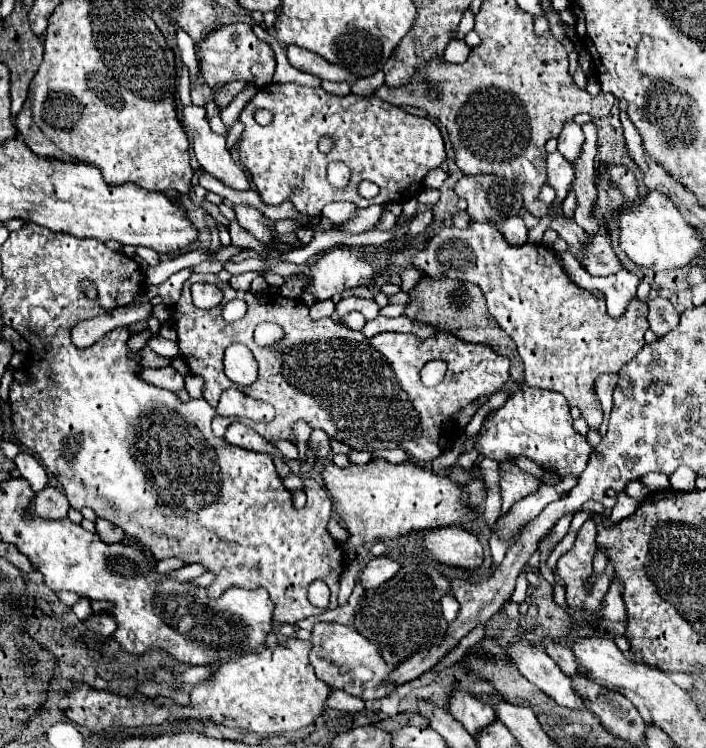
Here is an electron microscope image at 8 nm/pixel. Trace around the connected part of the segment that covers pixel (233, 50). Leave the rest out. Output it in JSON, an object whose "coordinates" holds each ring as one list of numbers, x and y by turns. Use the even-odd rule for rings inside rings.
{"coordinates":[[234,23,234,25,222,25,214,33,210,33,198,47,198,59,200,69,204,75,206,85,214,87,216,83,230,83,230,81,248,81,254,83,258,89,262,85,270,85,276,69,276,59,272,47,258,39,250,25,246,23]]}

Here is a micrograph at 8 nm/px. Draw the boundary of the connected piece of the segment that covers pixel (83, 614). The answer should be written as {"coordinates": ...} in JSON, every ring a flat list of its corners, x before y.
{"coordinates":[[82,599,80,603,76,603,74,607,72,607,72,611,76,613,76,617,78,619,82,619,82,621,88,621,90,617,94,617,96,615,96,611,90,607,90,603,86,601,86,599]]}

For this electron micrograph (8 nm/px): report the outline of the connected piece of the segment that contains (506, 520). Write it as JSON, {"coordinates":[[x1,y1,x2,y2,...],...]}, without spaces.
{"coordinates":[[562,477,556,485,542,483,536,493,530,493,528,497,514,503,514,507,504,517,498,519,494,531,498,531,502,537,510,537,512,533,518,533,520,527,526,525,528,521,532,521,534,517,538,517,538,513,542,513,542,509,548,503,566,495,576,485,576,481,578,481,578,477]]}

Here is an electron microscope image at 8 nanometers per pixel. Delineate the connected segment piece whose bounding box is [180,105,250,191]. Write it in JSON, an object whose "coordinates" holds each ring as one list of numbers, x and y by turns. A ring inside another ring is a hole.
{"coordinates":[[194,105,182,107,180,115,188,139,194,147,194,155,202,165,202,169,232,189,240,189,240,191,250,189,246,173,242,171,242,167,238,167,232,161,230,151,226,149,226,137,216,135,210,129,204,107,194,107]]}

